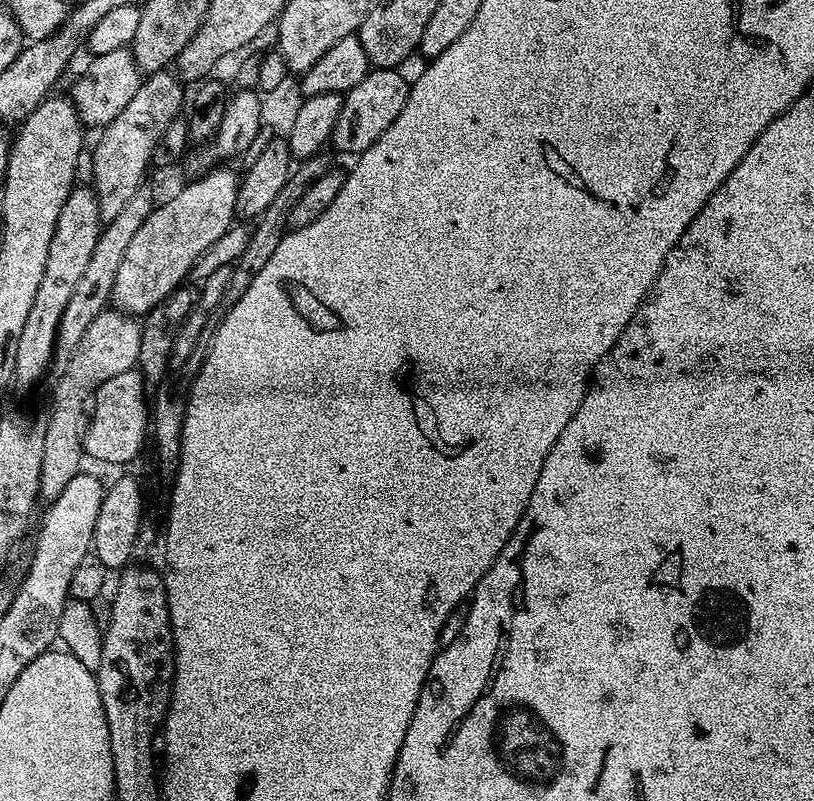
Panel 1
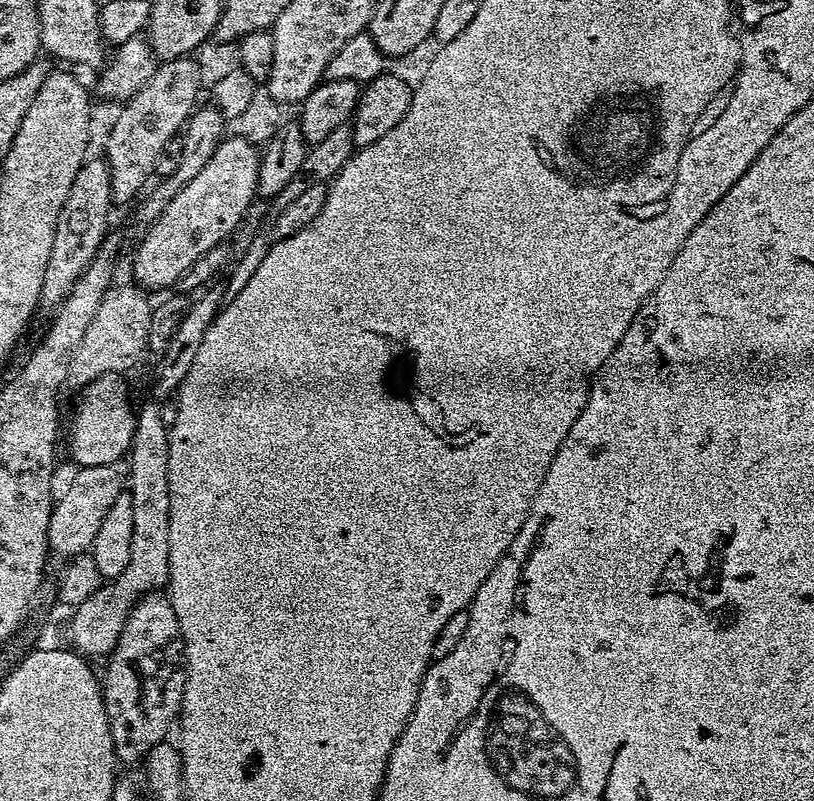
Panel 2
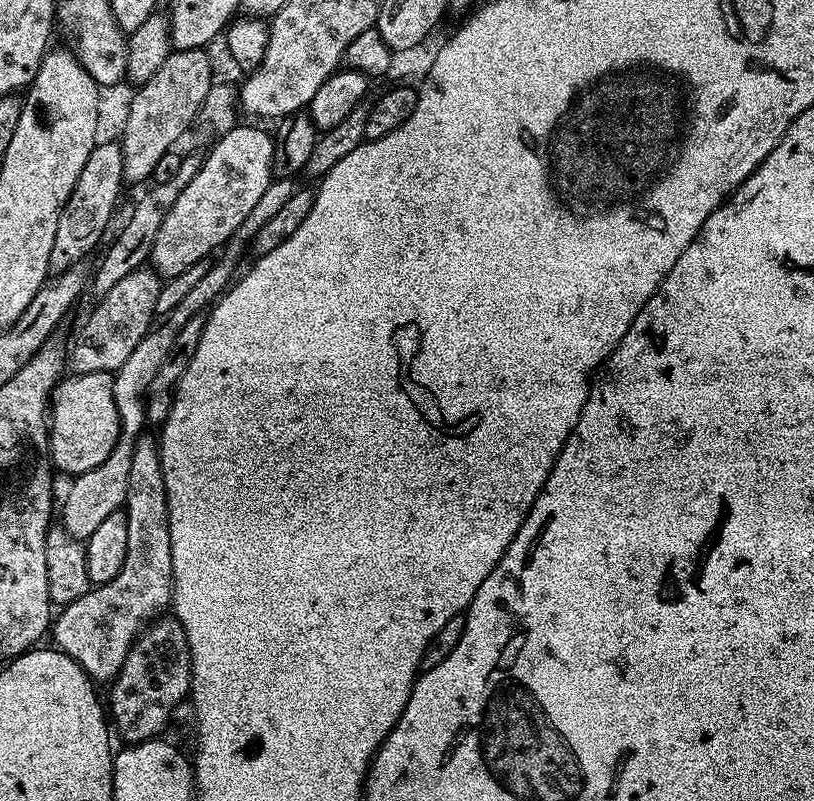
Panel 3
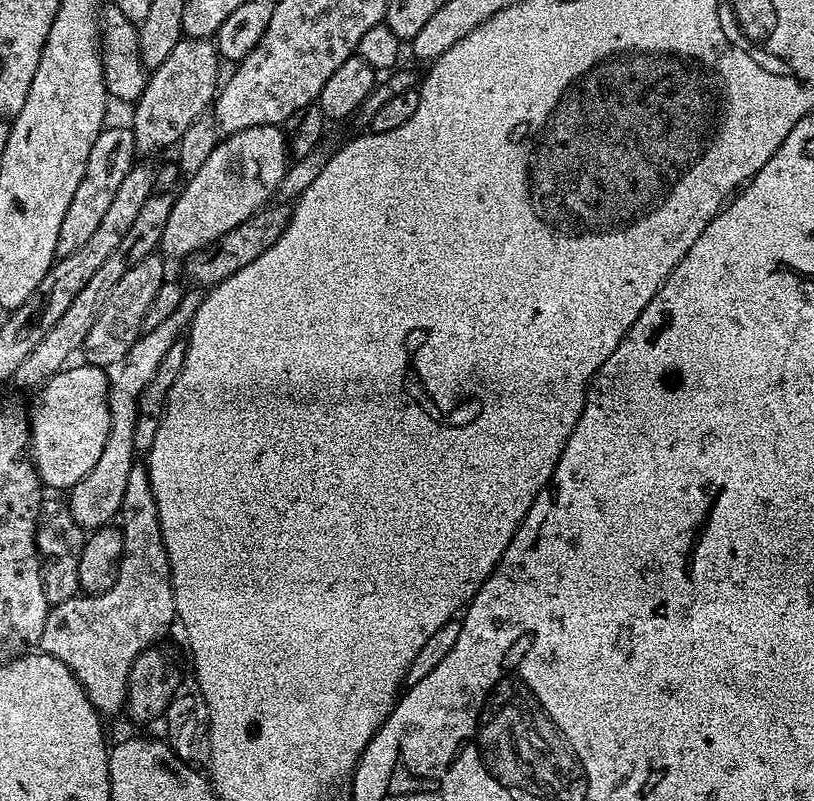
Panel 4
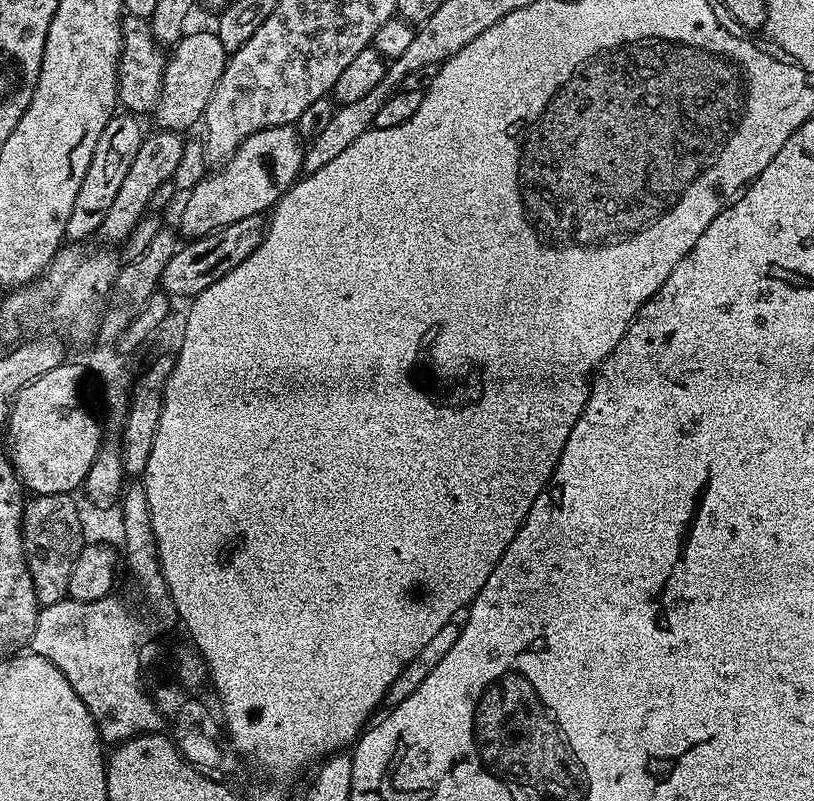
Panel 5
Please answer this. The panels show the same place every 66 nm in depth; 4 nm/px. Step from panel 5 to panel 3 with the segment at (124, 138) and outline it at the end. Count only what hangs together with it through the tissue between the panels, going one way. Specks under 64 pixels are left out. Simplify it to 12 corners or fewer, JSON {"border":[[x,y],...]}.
{"border":[[97,143],[62,214],[49,273],[103,238],[125,184],[119,143]]}

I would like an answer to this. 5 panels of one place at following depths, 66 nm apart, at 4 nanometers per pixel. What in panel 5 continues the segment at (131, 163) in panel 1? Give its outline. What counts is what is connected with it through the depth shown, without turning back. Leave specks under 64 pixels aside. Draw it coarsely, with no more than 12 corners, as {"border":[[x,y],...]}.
{"border":[[215,31],[171,49],[155,127],[187,133],[203,121],[229,52]]}

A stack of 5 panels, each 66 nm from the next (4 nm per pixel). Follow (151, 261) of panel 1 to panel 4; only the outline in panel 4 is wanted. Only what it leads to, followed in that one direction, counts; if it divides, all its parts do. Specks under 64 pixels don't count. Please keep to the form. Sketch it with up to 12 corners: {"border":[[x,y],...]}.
{"border":[[283,127],[225,135],[179,189],[159,251],[193,256],[275,197]]}

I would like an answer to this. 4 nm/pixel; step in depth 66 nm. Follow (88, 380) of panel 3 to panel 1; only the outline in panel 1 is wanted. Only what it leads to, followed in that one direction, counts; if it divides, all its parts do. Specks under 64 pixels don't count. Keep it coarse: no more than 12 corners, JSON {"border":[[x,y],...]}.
{"border":[[133,370],[101,384],[84,451],[128,464],[144,448],[150,408]]}

